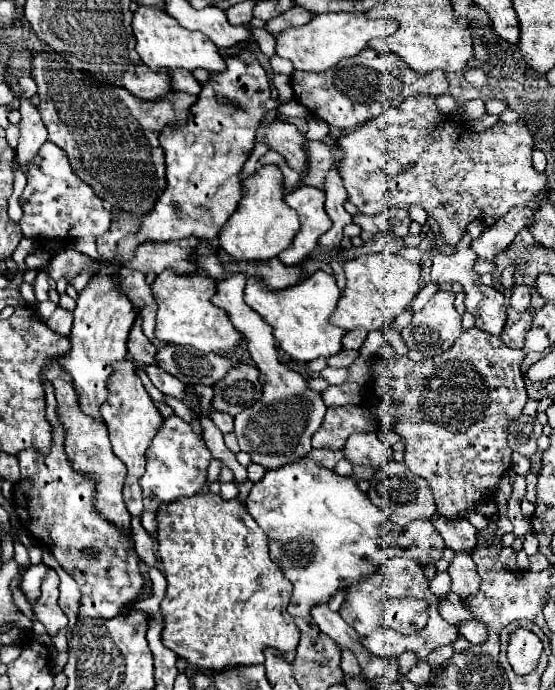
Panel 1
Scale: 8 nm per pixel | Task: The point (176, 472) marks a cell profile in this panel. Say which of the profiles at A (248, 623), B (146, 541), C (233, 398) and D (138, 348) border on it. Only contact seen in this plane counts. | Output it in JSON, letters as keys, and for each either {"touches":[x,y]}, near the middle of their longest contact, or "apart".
{"A":{"touches":[174,501]},"B":{"touches":[144,528]},"C":"apart","D":"apart"}

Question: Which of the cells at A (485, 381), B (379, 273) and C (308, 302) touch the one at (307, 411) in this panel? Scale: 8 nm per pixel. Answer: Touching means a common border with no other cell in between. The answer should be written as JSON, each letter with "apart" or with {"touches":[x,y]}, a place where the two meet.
{"A":{"touches":[318,428]},"B":"apart","C":{"touches":[259,315]}}

